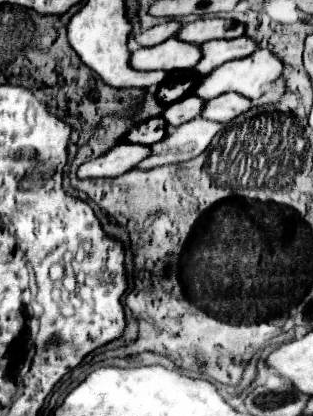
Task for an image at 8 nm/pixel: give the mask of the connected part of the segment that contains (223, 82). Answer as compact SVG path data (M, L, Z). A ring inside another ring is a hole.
M256 50L248 58L224 62L222 66L212 70L212 74L206 74L204 78L200 78L196 82L196 86L188 94L204 98L204 100L210 100L210 98L216 98L216 96L226 94L226 92L236 92L236 94L244 94L250 100L256 100L262 94L262 86L272 82L272 80L276 80L280 74L282 74L282 62L268 50Z

